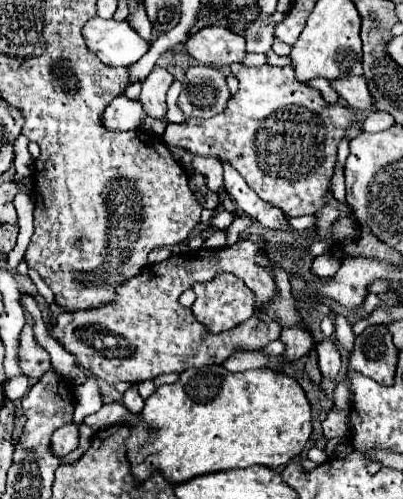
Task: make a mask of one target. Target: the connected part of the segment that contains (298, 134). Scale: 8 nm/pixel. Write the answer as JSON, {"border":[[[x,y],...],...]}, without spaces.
{"border":[[[232,65],[240,87],[228,101],[226,109],[210,119],[188,119],[182,125],[168,125],[166,143],[184,147],[194,155],[216,157],[228,161],[260,199],[270,201],[286,217],[320,215],[312,225],[314,241],[330,241],[332,225],[350,215],[346,203],[324,203],[334,163],[336,147],[354,123],[354,113],[342,103],[328,105],[320,91],[306,87],[294,77],[294,69],[286,67],[244,67]]]}

